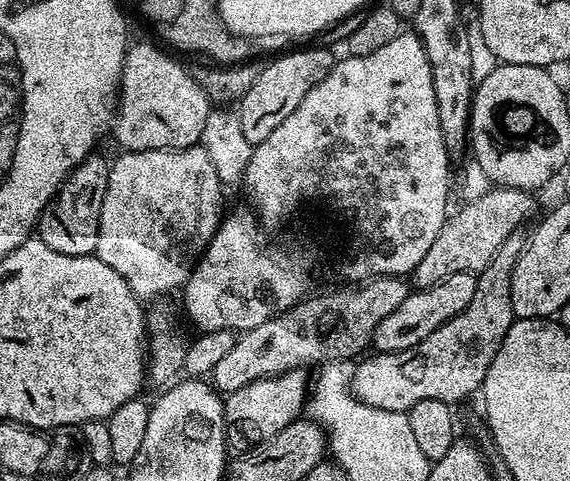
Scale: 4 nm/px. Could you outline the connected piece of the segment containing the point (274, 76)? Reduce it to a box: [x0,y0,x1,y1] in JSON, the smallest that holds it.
[237,47,336,143]

